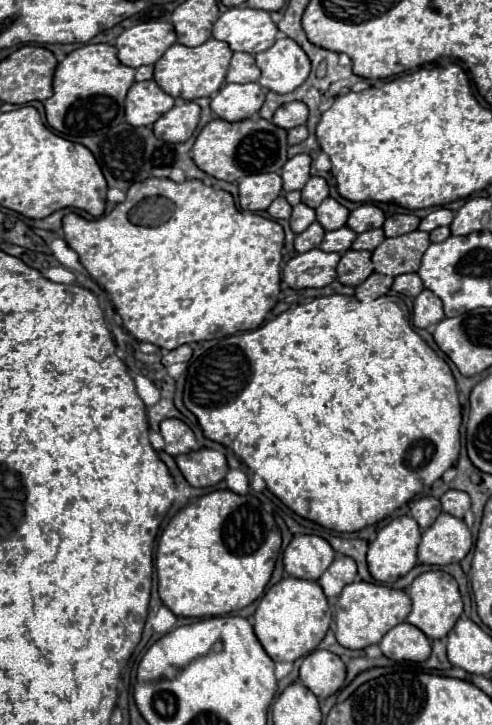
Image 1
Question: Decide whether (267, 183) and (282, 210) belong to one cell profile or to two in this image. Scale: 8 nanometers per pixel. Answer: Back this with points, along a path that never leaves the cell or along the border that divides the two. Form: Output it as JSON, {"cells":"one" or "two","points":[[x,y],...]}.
{"cells":"two","points":[[267,211],[269,209],[269,206],[273,203],[273,200],[275,200],[275,198],[278,198],[279,196],[282,196],[283,194]]}

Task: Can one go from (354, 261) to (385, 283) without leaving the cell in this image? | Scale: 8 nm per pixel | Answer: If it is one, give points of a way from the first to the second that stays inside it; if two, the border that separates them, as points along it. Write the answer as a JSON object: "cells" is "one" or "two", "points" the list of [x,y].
{"cells":"two","points":[[355,287],[365,282],[365,280],[367,280],[367,278],[369,278],[369,276],[371,276],[371,274],[374,272]]}

